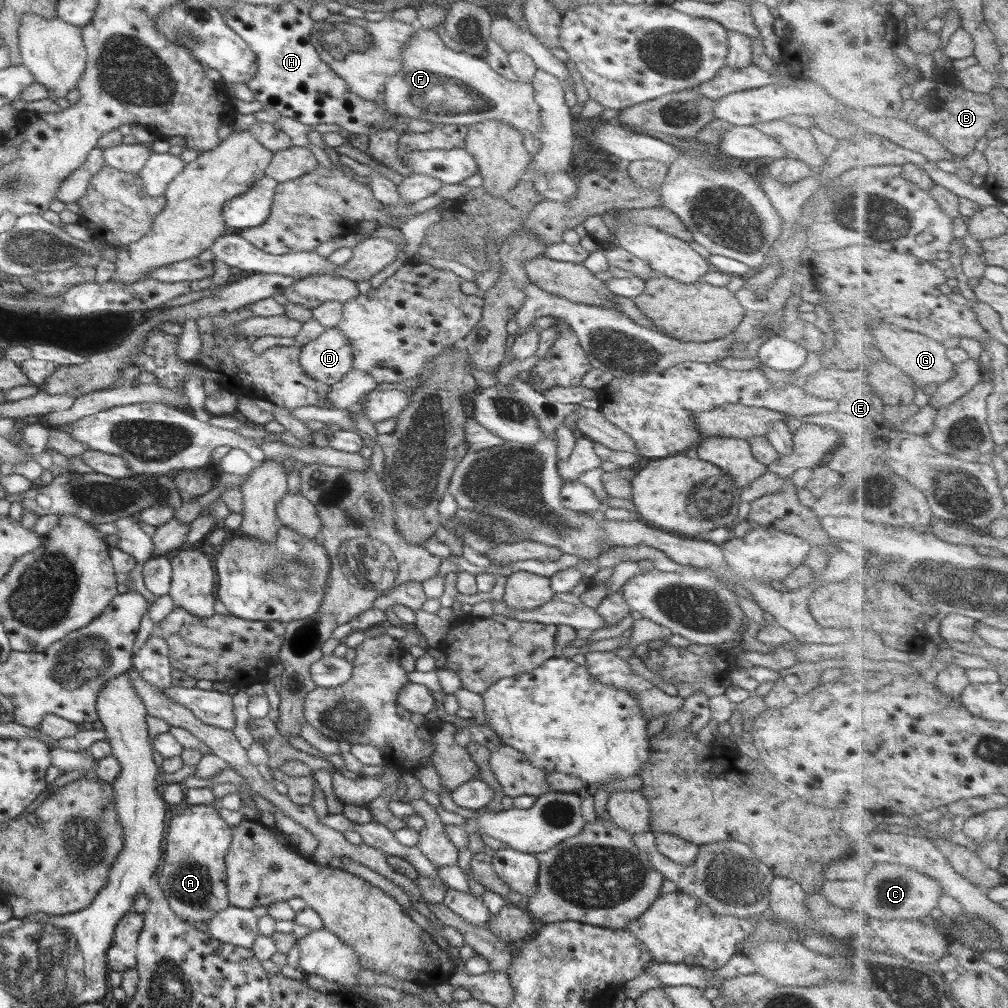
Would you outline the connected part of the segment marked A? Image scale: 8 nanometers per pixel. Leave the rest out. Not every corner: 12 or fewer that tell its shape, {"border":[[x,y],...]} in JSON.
{"border":[[207,805],[170,816],[160,889],[179,920],[229,906],[231,827]]}

